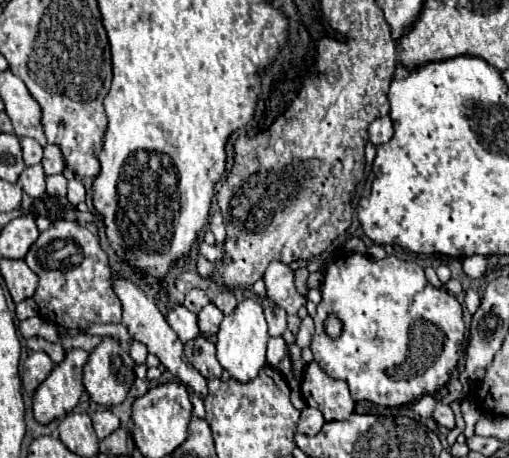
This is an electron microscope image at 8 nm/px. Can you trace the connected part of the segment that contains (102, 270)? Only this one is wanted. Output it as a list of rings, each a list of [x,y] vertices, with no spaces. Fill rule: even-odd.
[[[56,220],[28,250],[24,262],[38,276],[38,288],[34,302],[38,312],[54,324],[70,328],[86,328],[90,324],[118,324],[122,306],[114,290],[110,288],[112,272],[108,256],[102,250],[98,238],[76,222]]]

